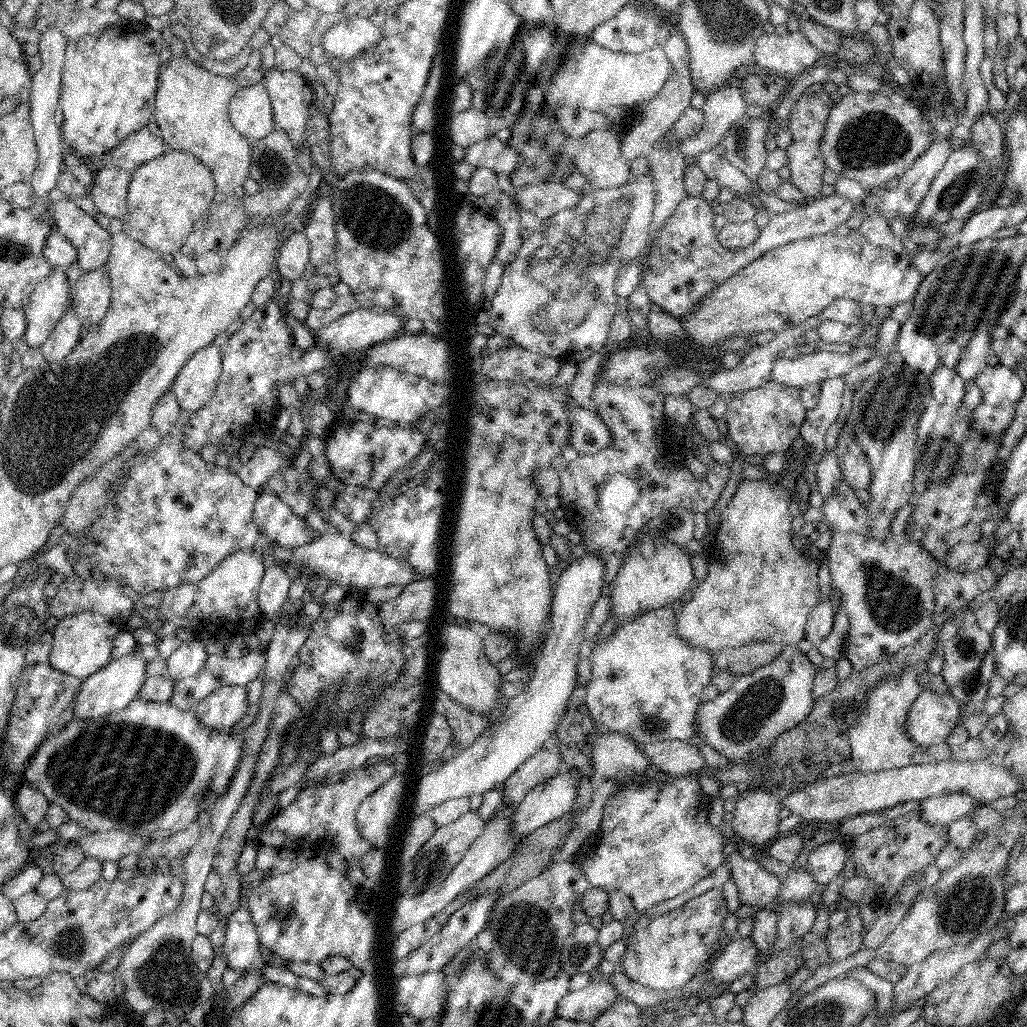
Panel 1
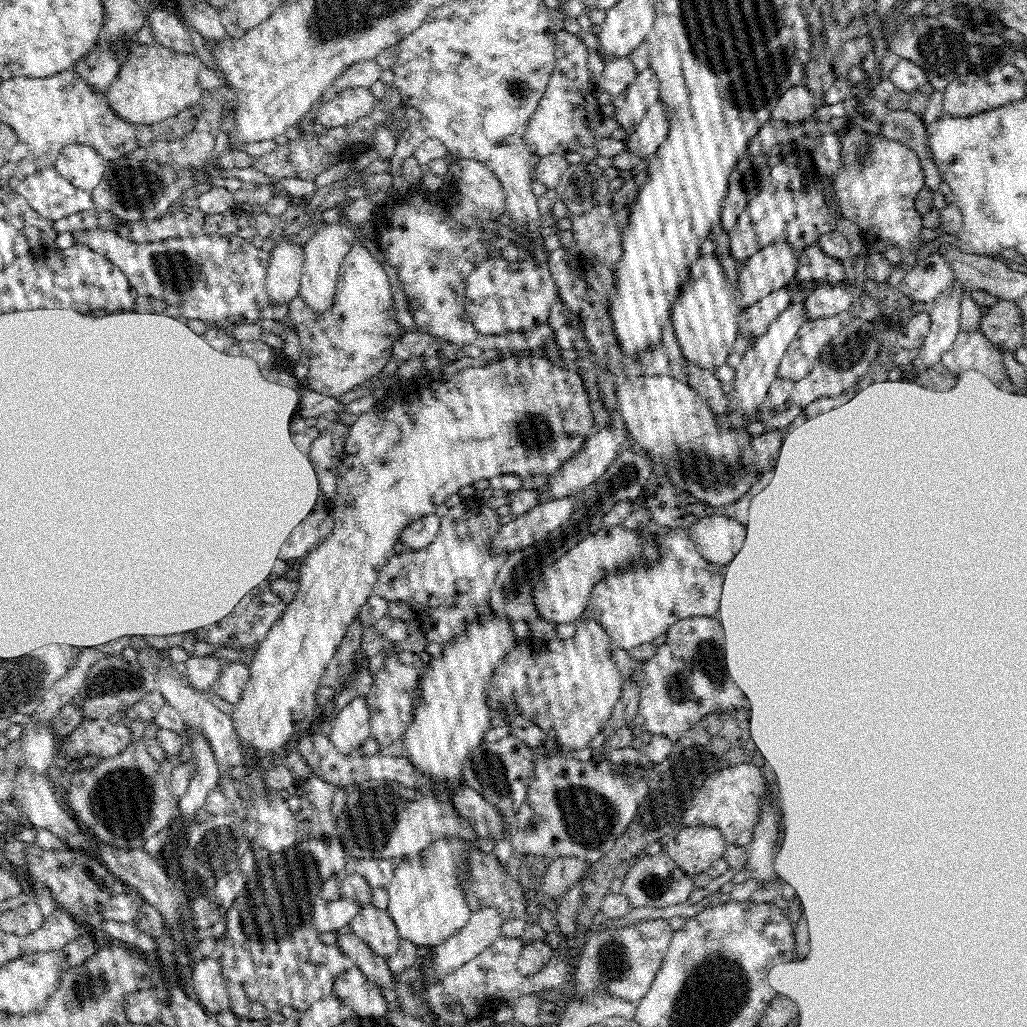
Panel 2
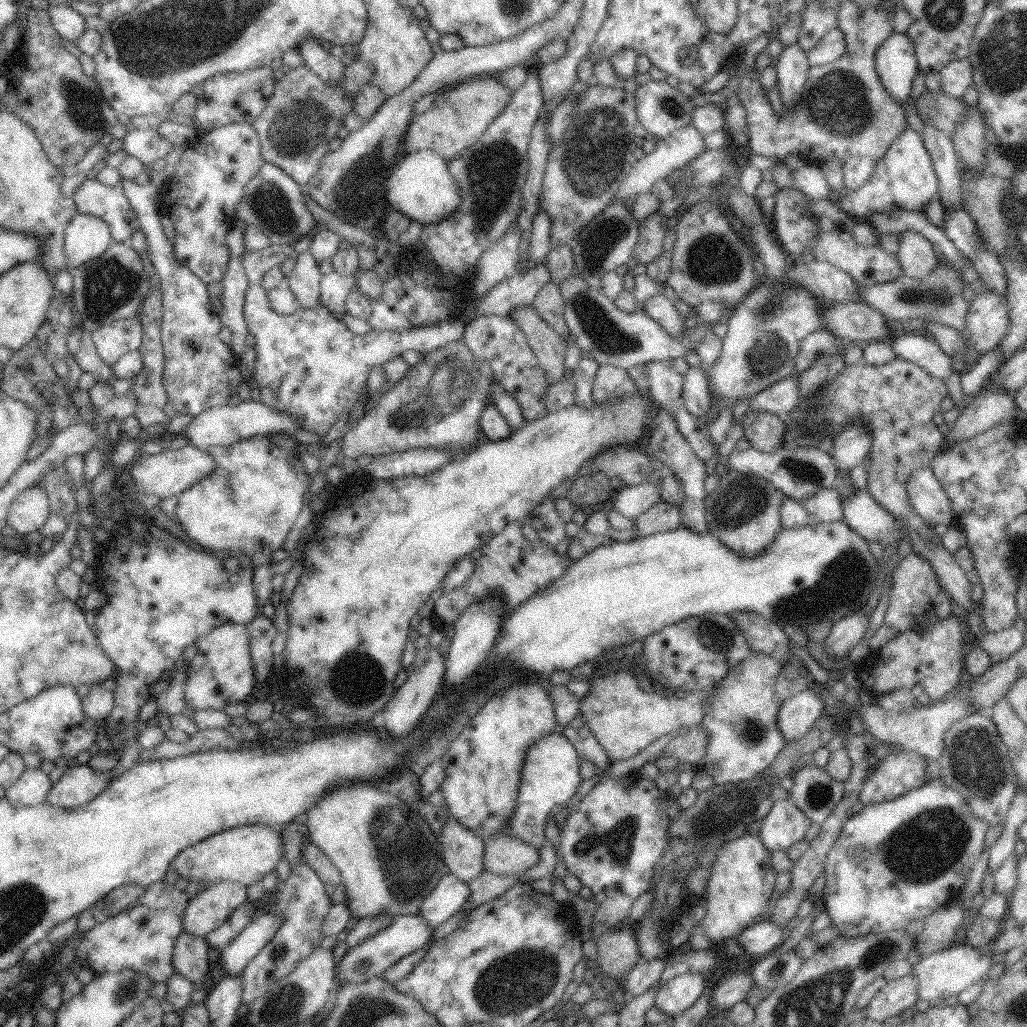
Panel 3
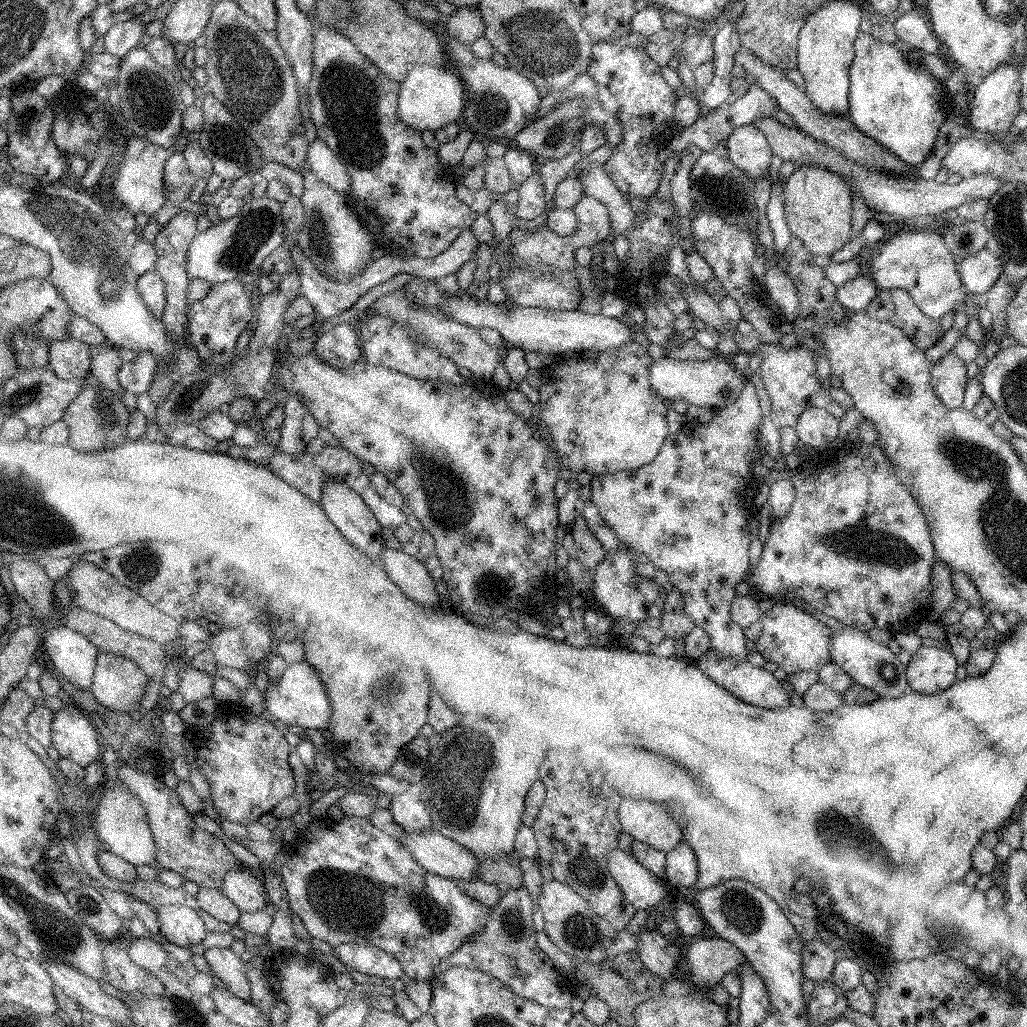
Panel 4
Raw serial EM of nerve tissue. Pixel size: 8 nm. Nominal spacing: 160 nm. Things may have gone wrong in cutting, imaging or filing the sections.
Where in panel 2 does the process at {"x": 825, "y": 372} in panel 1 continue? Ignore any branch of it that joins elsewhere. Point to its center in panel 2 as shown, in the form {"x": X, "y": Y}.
{"x": 352, "y": 726}

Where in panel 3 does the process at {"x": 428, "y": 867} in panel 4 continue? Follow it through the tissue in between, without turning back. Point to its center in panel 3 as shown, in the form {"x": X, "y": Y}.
{"x": 406, "y": 934}

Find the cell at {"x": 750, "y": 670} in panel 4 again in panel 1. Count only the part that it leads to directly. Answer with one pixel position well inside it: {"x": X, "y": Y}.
{"x": 221, "y": 711}

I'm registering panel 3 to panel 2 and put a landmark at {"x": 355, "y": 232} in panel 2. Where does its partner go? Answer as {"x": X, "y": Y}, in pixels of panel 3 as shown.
{"x": 157, "y": 504}

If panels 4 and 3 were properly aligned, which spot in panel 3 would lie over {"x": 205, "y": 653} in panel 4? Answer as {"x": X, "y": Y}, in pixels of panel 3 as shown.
{"x": 656, "y": 730}

